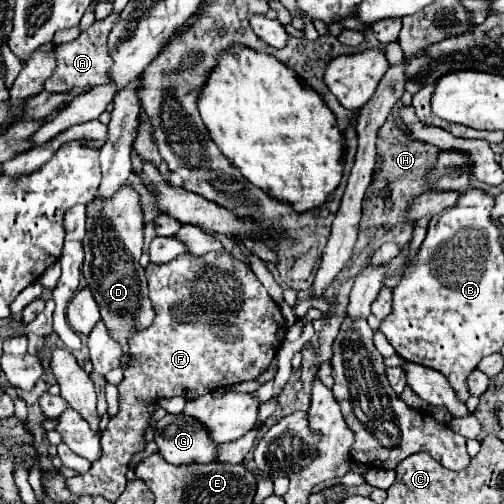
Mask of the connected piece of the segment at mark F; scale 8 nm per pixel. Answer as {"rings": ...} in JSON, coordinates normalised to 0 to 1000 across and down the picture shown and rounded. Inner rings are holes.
{"rings":[[[365,502],[329,526],[298,522],[290,534],[290,550],[294,589],[302,597],[310,629],[302,649],[294,649],[290,657],[274,657],[254,673],[258,716],[246,732],[246,756],[234,764],[238,819],[218,831],[214,851],[202,859],[202,907],[183,923],[175,938],[131,950],[131,962],[147,982],[198,982],[218,998],[226,998],[242,982],[250,966],[254,915],[270,895],[282,895],[290,887],[282,871],[286,851],[298,839],[298,819],[310,812],[306,804],[294,804],[294,796],[349,784],[365,792],[389,792],[433,768],[504,756],[532,732],[540,708],[552,700],[563,677],[567,637],[556,621],[556,609],[540,597],[540,589],[528,581],[520,562],[484,518],[464,518],[452,506],[433,502],[413,502],[401,514]],[[393,518],[409,526],[397,530]]]}

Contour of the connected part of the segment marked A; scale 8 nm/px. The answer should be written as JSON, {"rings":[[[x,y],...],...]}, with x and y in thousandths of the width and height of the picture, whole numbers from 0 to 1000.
{"rings":[[[222,26],[202,42],[190,42],[183,54],[163,62],[163,69],[139,85],[123,85],[111,97],[111,117],[115,117],[115,137],[107,149],[91,161],[91,181],[131,181],[143,173],[187,173],[198,165],[218,165],[218,133],[222,133],[222,113],[214,105],[214,65],[222,62],[226,46],[234,46],[238,26]]]}

